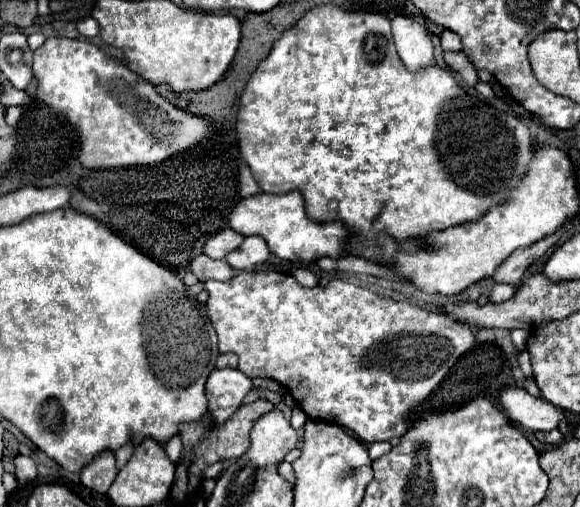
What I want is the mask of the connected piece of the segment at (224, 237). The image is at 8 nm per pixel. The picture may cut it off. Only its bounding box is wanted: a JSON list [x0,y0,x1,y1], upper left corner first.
[204,229,244,259]

